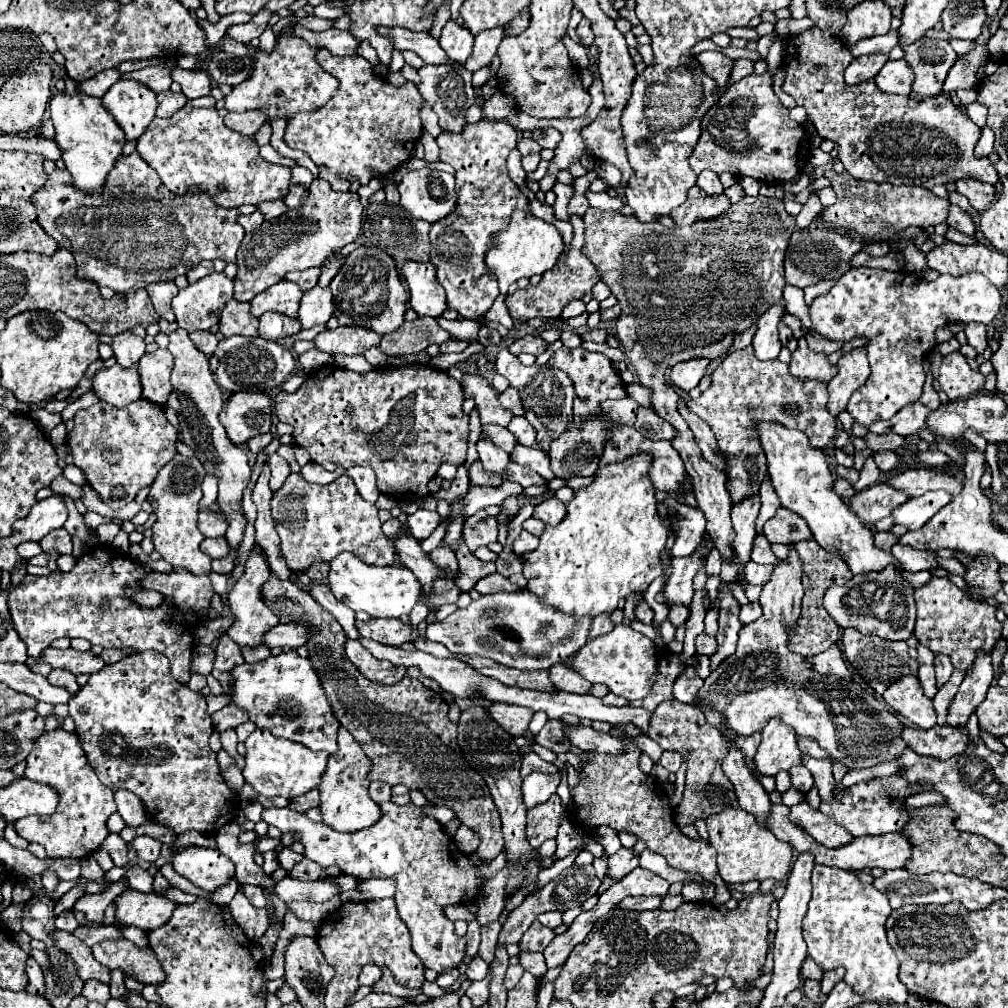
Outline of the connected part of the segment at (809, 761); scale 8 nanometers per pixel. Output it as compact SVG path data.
M801 755L803 765L811 771L813 779L815 779L815 787L819 789L819 795L823 801L831 801L833 799L833 791L835 791L835 779L831 773L831 761L829 759L813 759L809 755Z

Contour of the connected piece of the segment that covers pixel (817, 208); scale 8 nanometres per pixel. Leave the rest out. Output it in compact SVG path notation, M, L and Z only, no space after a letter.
M815 191L809 195L809 199L807 199L807 203L803 205L803 209L801 209L801 213L795 217L795 221L797 221L797 227L807 227L819 213L821 213L821 209L823 209L823 205L819 203L819 197L815 195Z

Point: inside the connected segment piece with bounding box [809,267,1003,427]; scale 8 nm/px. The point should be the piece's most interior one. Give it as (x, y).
(898, 312)

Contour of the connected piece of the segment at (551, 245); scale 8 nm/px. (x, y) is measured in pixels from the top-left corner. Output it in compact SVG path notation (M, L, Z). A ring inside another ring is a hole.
M513 211L511 223L505 231L501 231L497 237L497 247L489 249L487 253L487 267L489 271L499 279L499 289L501 295L507 295L507 287L521 277L533 277L533 275L543 275L545 271L553 269L557 263L559 255L565 249L563 237L559 229L551 223L545 223L543 219L533 217L529 211Z

